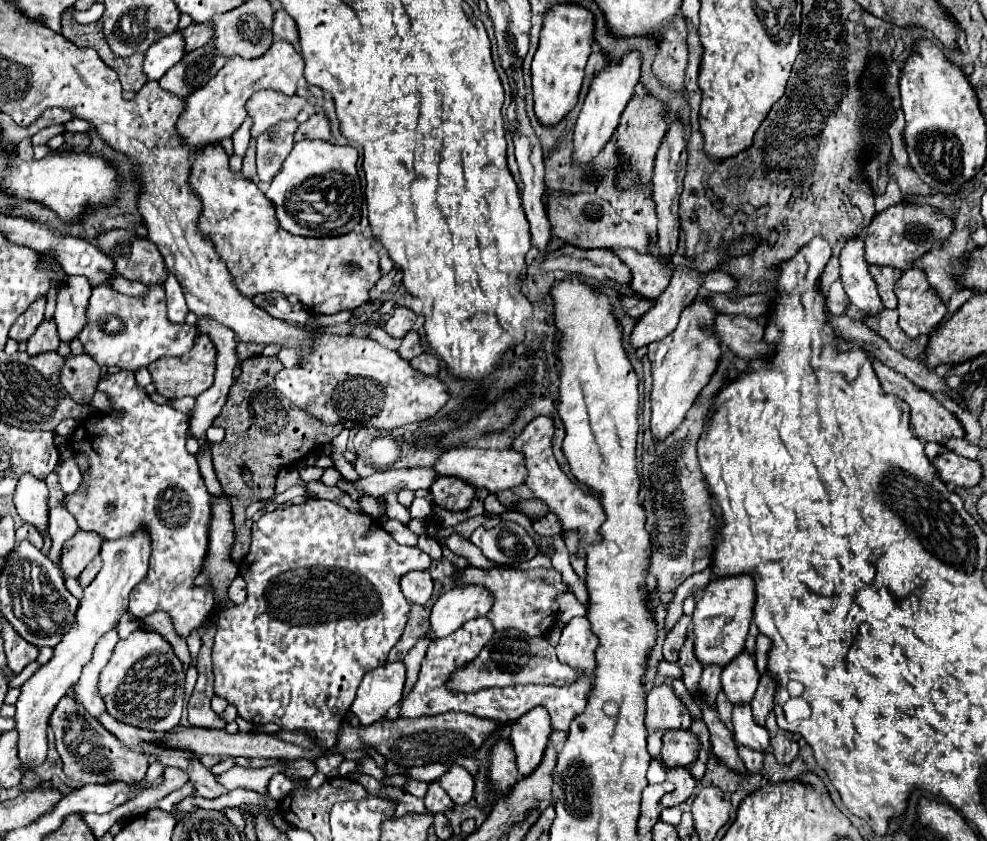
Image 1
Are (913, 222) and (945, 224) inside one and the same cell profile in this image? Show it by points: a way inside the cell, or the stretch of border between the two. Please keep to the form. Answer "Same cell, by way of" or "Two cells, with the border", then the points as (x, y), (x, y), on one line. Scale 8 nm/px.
Same cell, by way of (928, 225)

